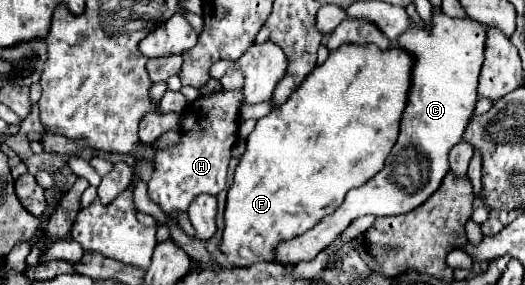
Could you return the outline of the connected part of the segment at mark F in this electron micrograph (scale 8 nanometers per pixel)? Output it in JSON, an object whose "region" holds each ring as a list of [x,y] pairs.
{"region":[[[370,43],[342,45],[340,49],[334,49],[322,65],[306,75],[280,109],[258,119],[254,131],[246,139],[246,153],[240,157],[236,167],[224,211],[220,249],[228,255],[232,265],[248,267],[256,261],[272,261],[272,247],[312,229],[324,215],[334,213],[342,205],[350,189],[364,185],[384,167],[384,161],[398,139],[400,119],[412,85],[414,63],[416,59],[412,53],[398,47],[382,51]]]}

